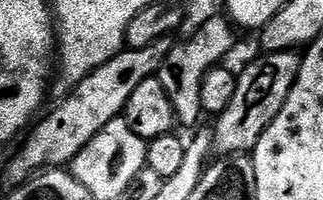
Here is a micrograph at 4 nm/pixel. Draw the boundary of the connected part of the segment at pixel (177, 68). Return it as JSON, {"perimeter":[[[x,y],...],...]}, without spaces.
{"perimeter":[[[225,16],[222,17],[208,18],[187,41],[179,40],[172,47],[172,51],[169,51],[156,74],[172,103],[174,116],[179,126],[194,125],[198,120],[203,120],[200,87],[204,83],[204,74],[209,69],[221,66],[225,62],[222,60],[234,49],[235,26]]]}

